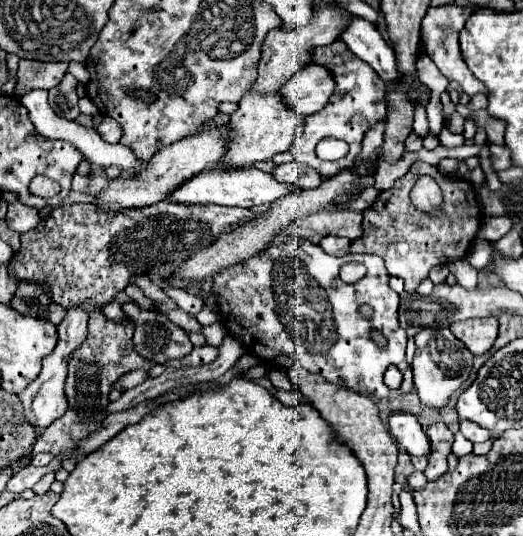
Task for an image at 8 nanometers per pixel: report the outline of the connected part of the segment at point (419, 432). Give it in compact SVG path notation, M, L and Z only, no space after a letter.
M393 412L389 416L389 430L397 444L405 448L411 456L427 456L429 454L429 438L417 418L409 412Z

